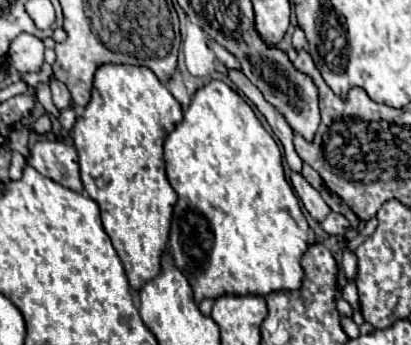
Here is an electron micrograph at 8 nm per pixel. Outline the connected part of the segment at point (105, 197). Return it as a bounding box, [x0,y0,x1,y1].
[71,64,183,294]

